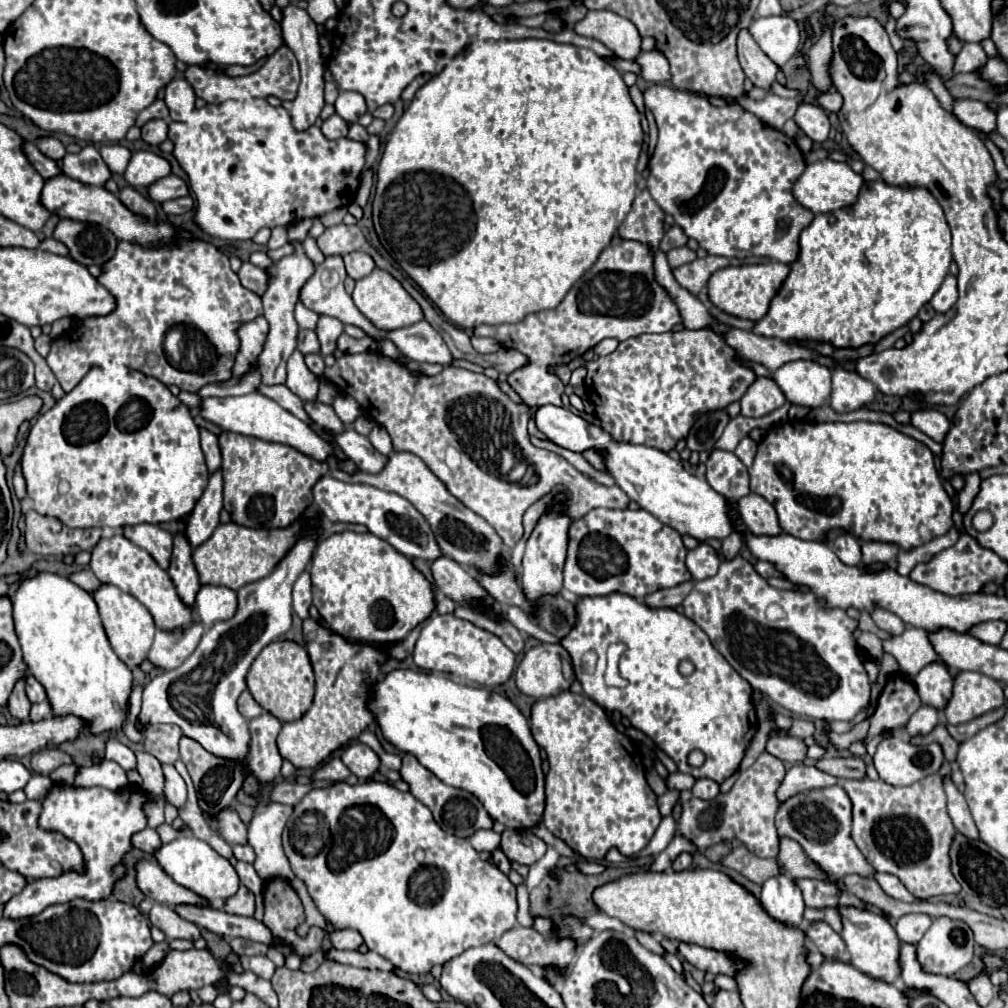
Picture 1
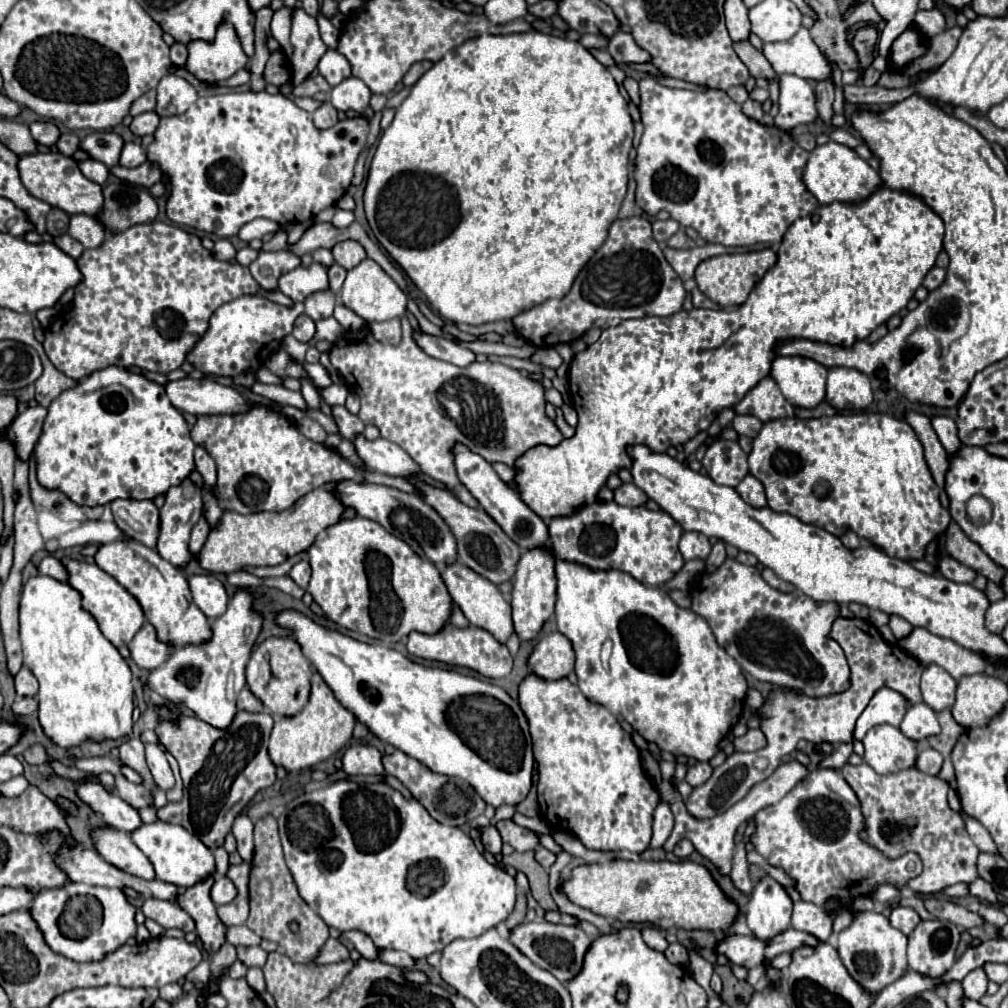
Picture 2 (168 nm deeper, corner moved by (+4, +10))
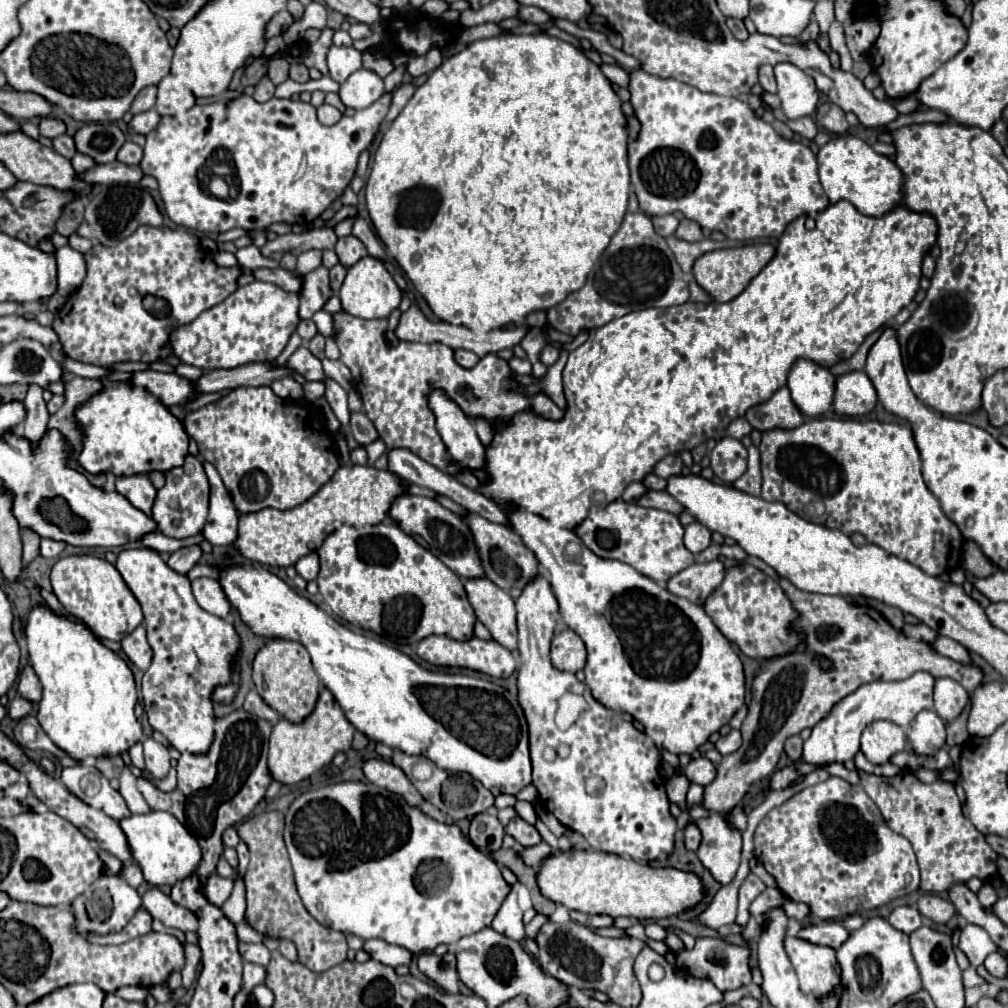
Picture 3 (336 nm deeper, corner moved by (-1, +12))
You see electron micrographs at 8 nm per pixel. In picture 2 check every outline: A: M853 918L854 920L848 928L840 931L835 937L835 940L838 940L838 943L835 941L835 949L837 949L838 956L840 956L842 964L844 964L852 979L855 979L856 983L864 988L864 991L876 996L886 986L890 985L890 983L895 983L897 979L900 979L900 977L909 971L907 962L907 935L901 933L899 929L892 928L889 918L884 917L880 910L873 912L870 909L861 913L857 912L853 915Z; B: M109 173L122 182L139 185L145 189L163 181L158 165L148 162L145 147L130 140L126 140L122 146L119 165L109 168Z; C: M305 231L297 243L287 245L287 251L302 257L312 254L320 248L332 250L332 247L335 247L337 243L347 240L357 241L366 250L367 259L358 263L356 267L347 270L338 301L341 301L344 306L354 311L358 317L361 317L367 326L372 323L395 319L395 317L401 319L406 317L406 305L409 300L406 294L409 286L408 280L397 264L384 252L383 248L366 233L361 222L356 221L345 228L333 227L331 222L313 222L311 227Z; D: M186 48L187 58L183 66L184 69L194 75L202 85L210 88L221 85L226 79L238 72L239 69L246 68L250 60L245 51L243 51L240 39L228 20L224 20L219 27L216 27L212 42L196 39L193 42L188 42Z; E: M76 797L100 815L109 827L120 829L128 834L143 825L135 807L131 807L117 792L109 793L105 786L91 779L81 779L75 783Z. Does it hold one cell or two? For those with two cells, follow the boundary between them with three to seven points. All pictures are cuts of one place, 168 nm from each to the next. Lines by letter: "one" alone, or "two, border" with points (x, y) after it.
A: one
B: two, border (146, 159), (138, 166), (119, 165)
C: two, border (367, 258), (371, 258), (405, 291)
D: one
E: one

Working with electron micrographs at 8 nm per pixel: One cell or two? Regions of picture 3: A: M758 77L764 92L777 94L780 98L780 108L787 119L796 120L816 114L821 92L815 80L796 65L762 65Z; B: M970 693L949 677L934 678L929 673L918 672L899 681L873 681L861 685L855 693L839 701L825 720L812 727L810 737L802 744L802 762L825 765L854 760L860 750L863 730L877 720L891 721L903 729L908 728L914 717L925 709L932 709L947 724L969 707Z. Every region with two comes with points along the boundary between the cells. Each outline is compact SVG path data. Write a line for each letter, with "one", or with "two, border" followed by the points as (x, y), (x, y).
A: two, border (774, 66), (773, 74), (777, 88), (776, 93)
B: two, border (934, 678), (932, 693), (932, 708)

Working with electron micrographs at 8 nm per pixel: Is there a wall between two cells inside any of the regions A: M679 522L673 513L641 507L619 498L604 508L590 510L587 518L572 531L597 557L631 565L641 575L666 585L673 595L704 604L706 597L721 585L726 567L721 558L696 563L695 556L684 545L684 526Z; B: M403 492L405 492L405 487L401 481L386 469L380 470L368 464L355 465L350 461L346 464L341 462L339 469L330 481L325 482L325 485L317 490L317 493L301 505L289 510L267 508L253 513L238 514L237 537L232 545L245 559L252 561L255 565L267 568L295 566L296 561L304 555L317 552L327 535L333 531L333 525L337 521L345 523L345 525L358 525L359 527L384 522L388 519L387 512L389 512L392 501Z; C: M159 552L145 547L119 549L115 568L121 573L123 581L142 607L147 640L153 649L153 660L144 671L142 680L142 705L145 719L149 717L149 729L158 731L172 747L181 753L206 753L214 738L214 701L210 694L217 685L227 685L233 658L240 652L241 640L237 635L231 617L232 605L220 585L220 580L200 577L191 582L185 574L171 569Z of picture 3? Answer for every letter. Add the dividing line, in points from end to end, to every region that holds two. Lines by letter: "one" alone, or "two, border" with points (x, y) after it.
A: two, border (695, 562), (677, 572), (666, 584)
B: one
C: two, border (192, 582), (190, 586), (194, 599), (206, 611), (228, 619)

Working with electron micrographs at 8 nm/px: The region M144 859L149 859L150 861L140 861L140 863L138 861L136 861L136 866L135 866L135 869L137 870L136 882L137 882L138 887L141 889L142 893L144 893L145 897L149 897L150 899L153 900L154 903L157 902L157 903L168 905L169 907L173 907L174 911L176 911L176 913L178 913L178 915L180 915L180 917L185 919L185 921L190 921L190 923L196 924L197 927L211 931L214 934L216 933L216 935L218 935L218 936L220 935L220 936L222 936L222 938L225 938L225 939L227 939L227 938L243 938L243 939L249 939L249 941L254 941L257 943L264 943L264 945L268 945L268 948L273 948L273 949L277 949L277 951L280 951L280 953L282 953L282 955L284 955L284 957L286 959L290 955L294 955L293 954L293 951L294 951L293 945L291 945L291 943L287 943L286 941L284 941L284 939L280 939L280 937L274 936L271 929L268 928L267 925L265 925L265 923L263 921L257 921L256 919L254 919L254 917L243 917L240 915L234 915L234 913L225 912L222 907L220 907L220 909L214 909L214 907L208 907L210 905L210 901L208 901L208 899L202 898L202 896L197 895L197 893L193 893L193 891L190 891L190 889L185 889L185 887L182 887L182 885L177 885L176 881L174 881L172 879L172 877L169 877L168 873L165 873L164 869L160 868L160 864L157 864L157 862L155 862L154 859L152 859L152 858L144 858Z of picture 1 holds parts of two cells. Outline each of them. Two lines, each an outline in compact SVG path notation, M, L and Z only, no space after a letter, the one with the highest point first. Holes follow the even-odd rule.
M144 858L149 859L150 861L136 861L135 869L137 870L136 874L136 882L138 887L141 889L142 893L144 893L145 897L149 897L153 900L153 902L161 903L168 905L169 907L177 907L178 905L196 905L196 906L209 906L210 901L206 898L202 898L202 896L197 895L197 893L193 893L190 889L185 889L182 885L177 885L176 881L169 877L168 873L164 872L164 869L160 868L160 864L157 864L152 858Z
M178 905L174 911L185 921L196 924L222 938L243 938L257 943L264 943L268 948L277 949L287 959L293 954L293 945L284 939L273 935L270 928L263 921L254 917L243 917L208 906Z

